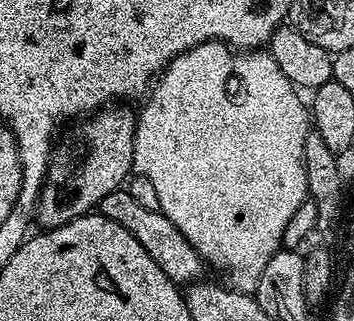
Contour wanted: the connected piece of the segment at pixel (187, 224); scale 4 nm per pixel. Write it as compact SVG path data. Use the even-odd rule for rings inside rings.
M207 41L198 43L190 47L184 53L178 54L171 63L164 68L164 72L157 76L150 92L147 94L145 103L141 109L138 109L136 119L136 134L134 135L134 159L132 160L133 170L139 176L150 179L154 183L154 192L158 195L160 212L182 231L182 235L194 247L194 251L204 260L205 266L221 269L228 276L227 284L231 288L239 289L241 293L252 293L255 290L262 267L266 267L268 258L281 248L284 240L284 229L290 223L294 211L310 193L310 172L304 164L304 144L306 135L310 131L310 113L306 108L306 101L300 97L295 85L282 75L282 67L274 63L272 54L267 51L244 51L237 55L233 46L222 41ZM228 84L237 85L237 89L228 90Z

